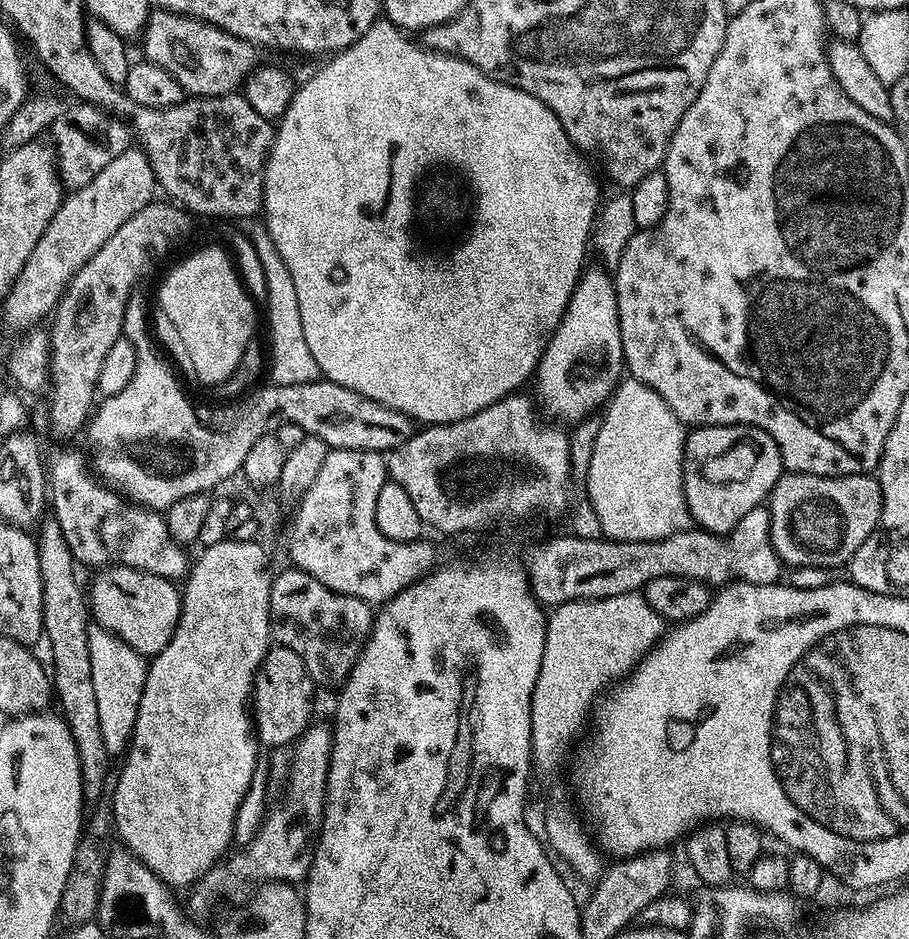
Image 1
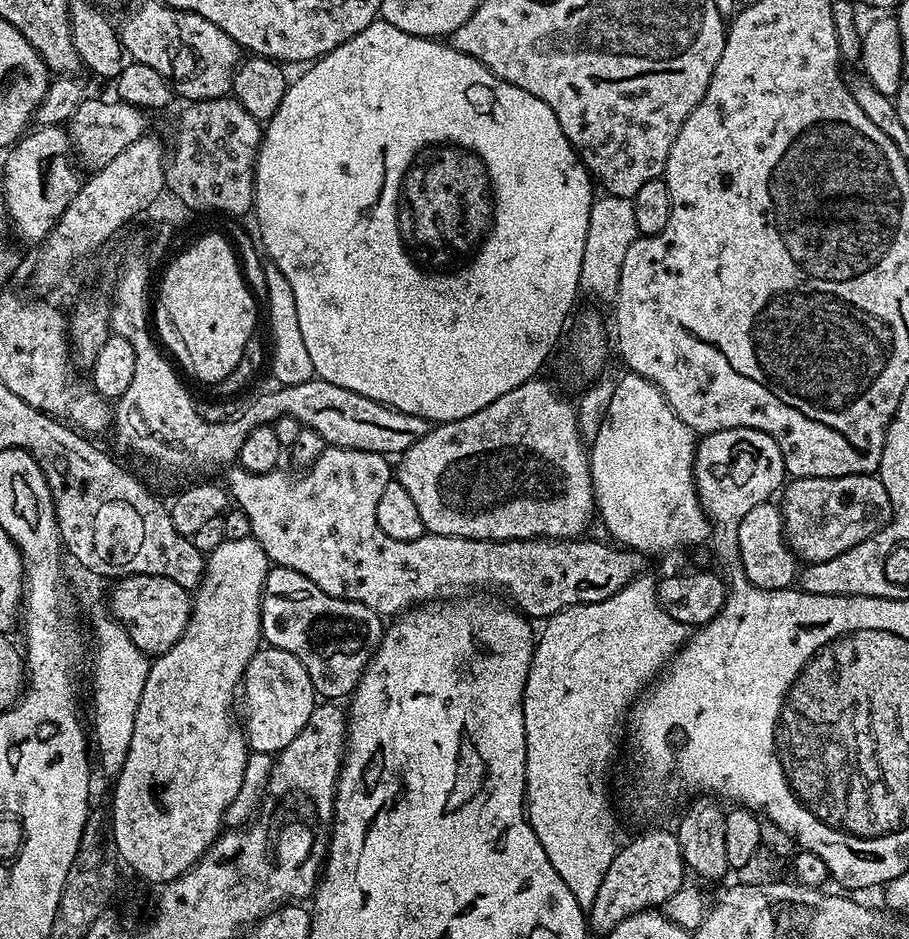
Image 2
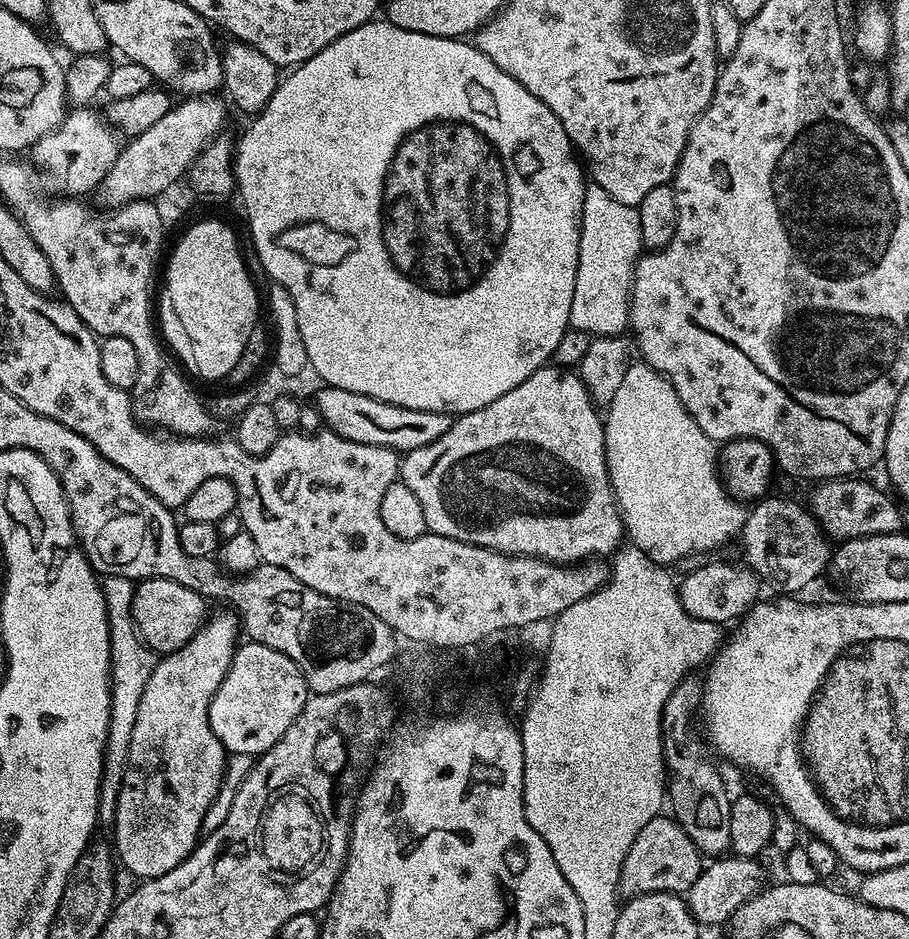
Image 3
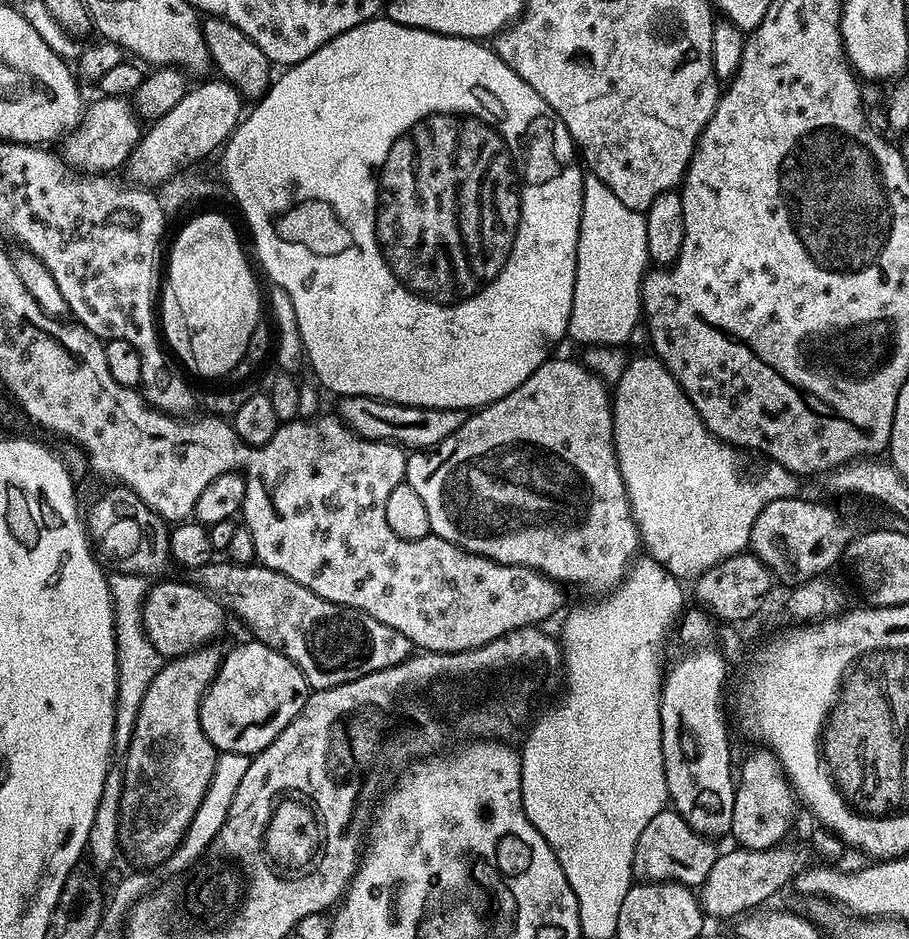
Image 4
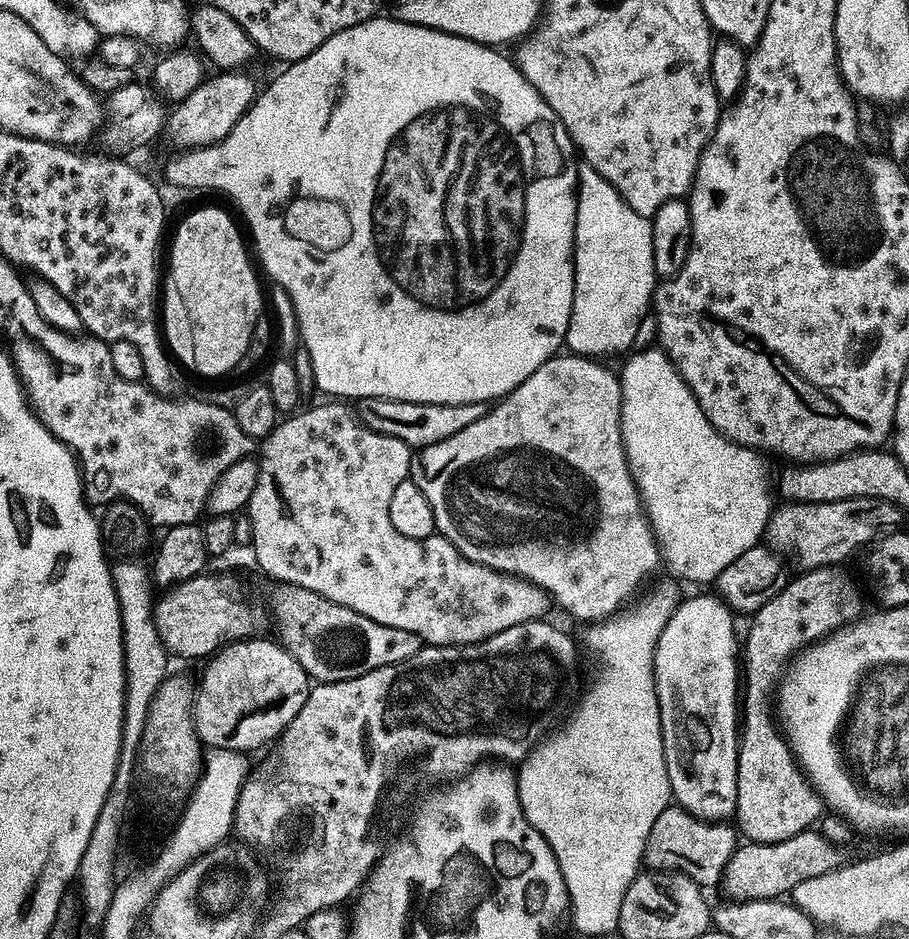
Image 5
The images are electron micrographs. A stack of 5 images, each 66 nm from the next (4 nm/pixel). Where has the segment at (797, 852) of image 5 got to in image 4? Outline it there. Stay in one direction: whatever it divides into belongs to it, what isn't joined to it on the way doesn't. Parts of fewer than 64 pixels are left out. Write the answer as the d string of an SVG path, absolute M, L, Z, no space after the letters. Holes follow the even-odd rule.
M783 847L766 851L733 849L717 855L710 874L698 890L700 906L709 919L730 918L766 901L789 882L794 872L794 858Z

